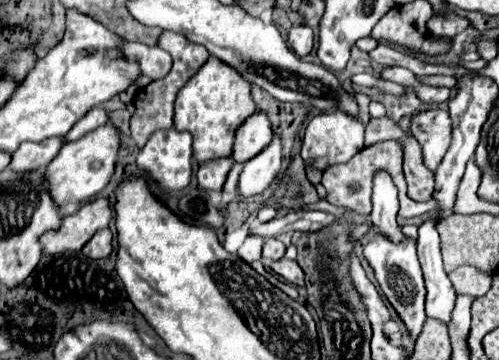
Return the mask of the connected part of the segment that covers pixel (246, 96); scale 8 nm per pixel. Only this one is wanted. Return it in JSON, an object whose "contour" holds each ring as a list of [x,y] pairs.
{"contour":[[[208,57],[206,65],[178,91],[174,101],[174,127],[178,131],[190,131],[194,137],[194,155],[198,163],[208,159],[226,157],[232,153],[234,131],[238,125],[256,111],[250,83],[230,65],[216,57]]]}

